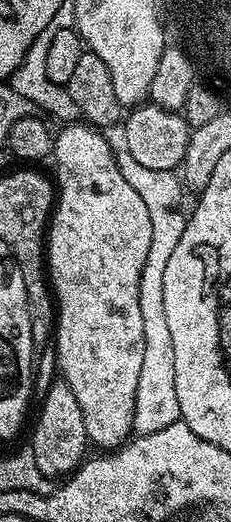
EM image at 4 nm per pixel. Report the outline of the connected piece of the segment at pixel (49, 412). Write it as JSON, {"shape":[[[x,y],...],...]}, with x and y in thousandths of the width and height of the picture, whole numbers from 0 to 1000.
{"shape":[[[242,726],[186,761],[186,778],[173,780],[169,801],[152,807],[152,831],[134,837],[126,866],[152,875],[156,891],[186,908],[303,910],[381,874],[377,851],[385,851],[377,812],[333,772],[333,757],[316,757],[286,730]]]}

